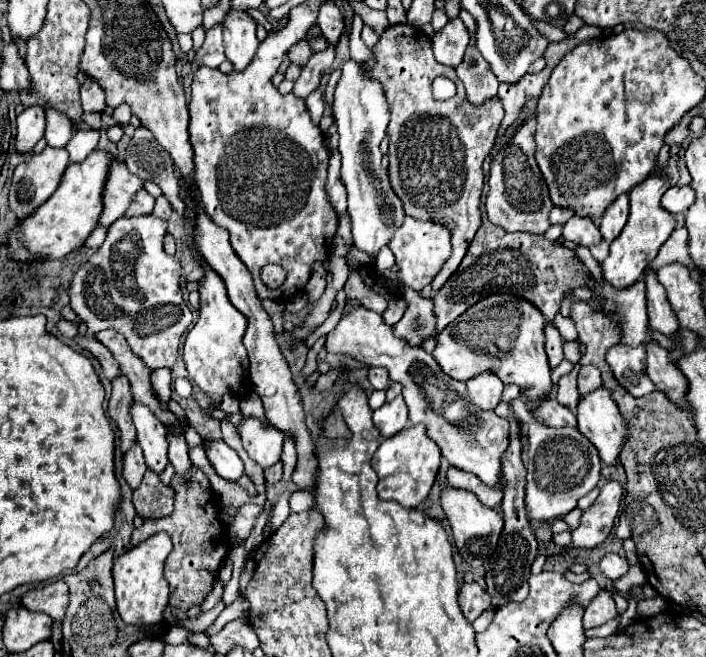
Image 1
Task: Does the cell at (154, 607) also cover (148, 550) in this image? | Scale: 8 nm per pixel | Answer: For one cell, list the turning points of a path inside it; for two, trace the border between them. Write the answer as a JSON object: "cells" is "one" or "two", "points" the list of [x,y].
{"cells":"one","points":[[152,577]]}

